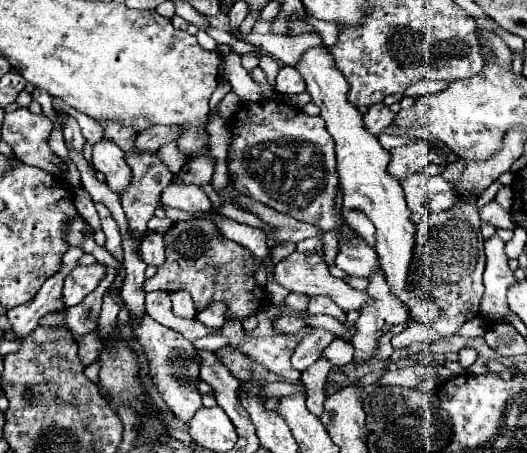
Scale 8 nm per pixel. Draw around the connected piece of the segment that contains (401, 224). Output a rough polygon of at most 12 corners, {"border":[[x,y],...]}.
{"border":[[327,49],[297,65],[335,139],[343,207],[375,225],[389,289],[417,323],[441,307],[409,287],[417,225],[389,151],[347,101]]}

